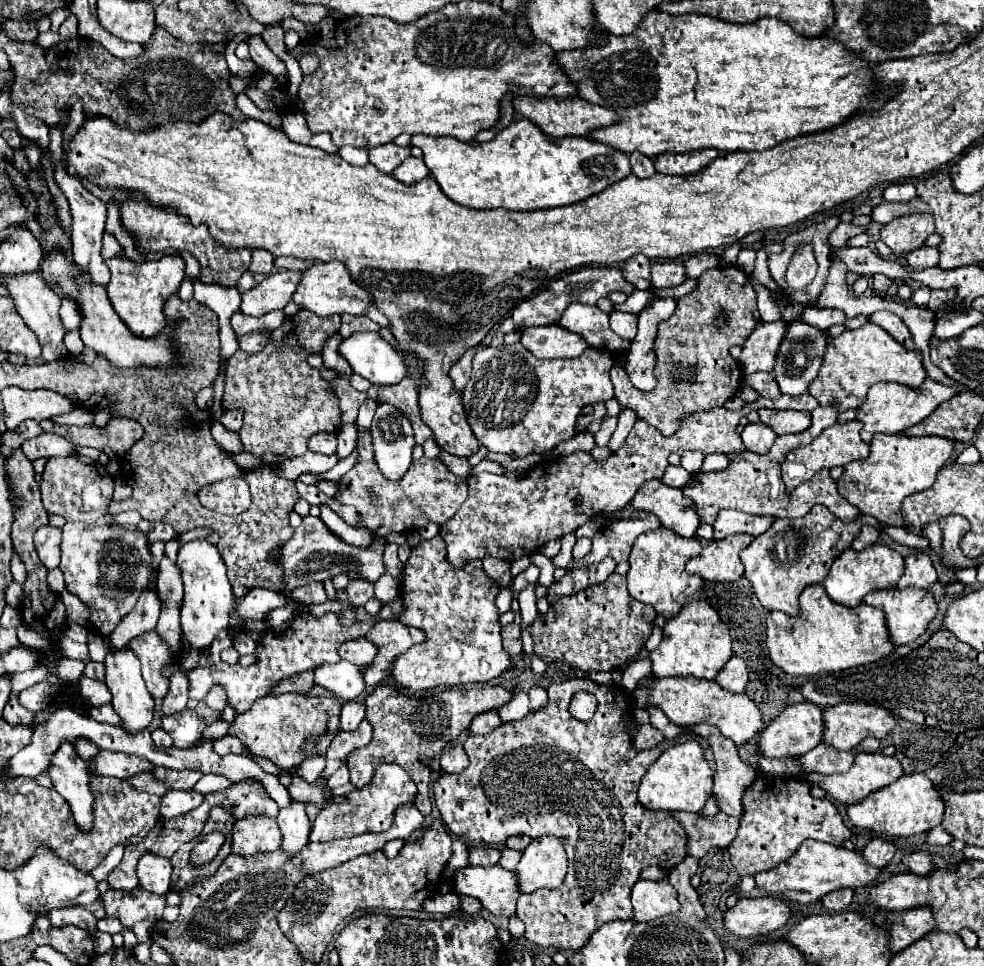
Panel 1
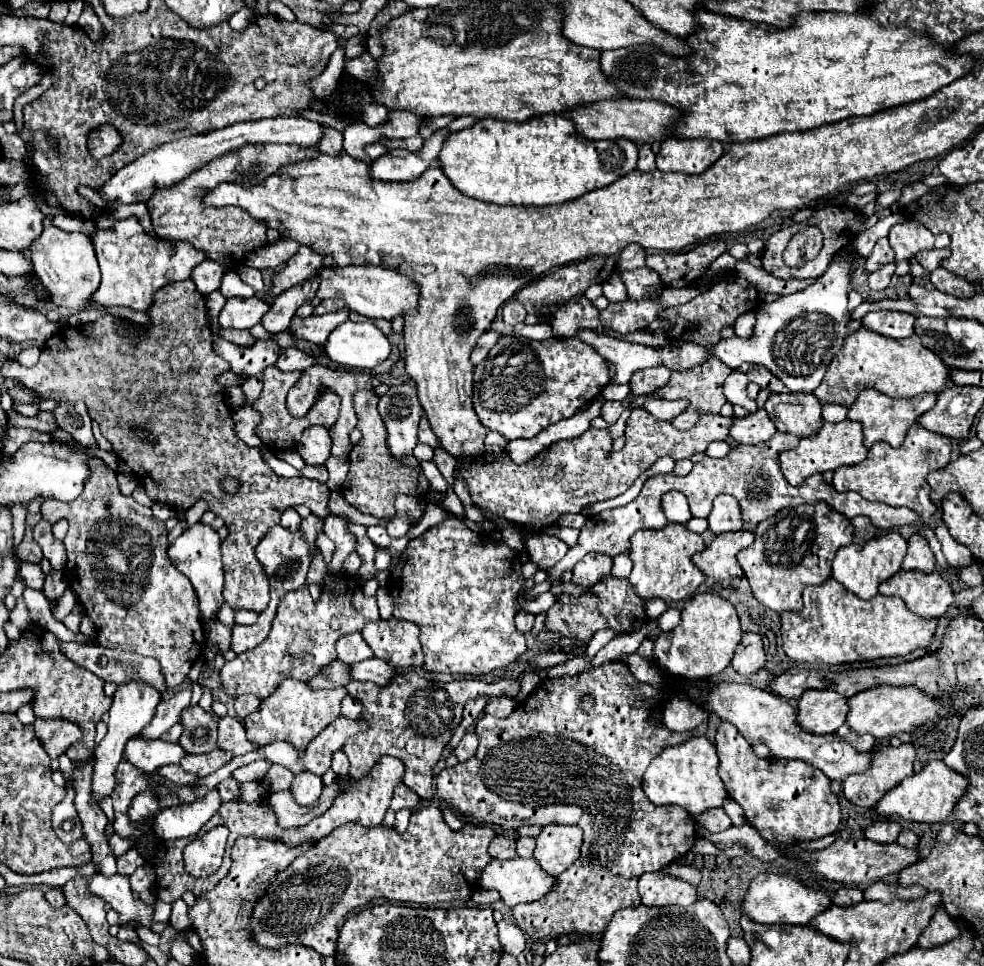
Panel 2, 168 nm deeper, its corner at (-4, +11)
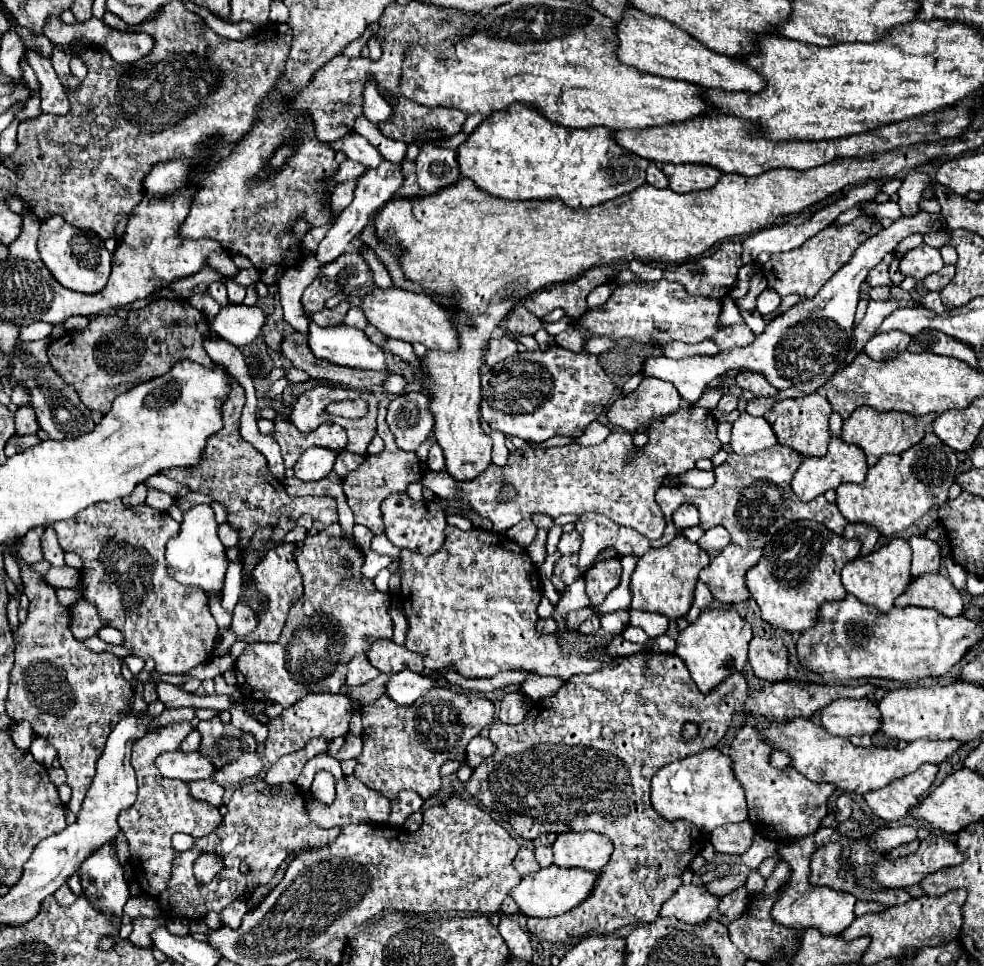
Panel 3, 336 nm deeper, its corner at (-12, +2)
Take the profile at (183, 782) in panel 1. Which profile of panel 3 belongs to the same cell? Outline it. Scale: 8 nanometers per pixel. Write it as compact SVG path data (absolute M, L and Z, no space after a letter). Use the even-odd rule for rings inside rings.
M248 753L248 755L242 755L238 759L230 761L228 765L220 767L218 771L214 771L212 781L216 781L222 787L232 787L232 785L244 781L246 777L258 775L262 769L264 769L264 763L262 763L260 755L258 753Z

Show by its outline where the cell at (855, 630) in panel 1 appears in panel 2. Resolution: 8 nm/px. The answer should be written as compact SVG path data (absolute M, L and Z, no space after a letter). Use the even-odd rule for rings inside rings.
M834 578L808 588L802 612L782 614L784 652L796 662L852 664L862 660L906 656L916 648L928 648L936 626L936 618L926 620L916 616L898 596L878 594L872 600L860 600L844 590L844 586Z

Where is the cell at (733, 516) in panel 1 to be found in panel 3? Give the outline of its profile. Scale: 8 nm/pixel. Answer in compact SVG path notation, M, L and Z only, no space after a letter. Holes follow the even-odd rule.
M724 527L708 529L708 531L698 539L698 545L700 545L704 551L722 551L728 543L730 543L730 533L728 533Z

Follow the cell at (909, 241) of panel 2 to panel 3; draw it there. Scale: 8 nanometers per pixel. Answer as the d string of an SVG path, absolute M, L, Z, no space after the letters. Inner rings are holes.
M922 243L916 249L910 249L902 259L900 259L900 271L908 277L924 279L930 273L940 271L944 265L942 255L938 249Z

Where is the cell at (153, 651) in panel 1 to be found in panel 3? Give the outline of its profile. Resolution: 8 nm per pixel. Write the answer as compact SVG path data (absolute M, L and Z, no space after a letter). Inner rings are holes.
M120 499L112 501L112 503L96 503L96 505L90 505L86 507L84 511L80 511L78 515L74 515L74 519L66 519L62 523L54 523L52 525L56 535L58 535L58 541L60 541L60 547L64 551L74 551L80 555L82 559L82 593L84 593L84 599L94 603L96 609L98 609L98 615L100 619L104 621L104 625L110 625L114 629L118 629L122 635L124 635L124 647L136 655L136 657L142 657L144 661L150 657L154 659L156 663L156 671L158 673L164 673L164 675L186 675L188 671L192 671L194 667L206 663L210 657L212 657L212 651L214 651L214 637L218 635L218 627L214 623L214 617L210 615L210 605L206 603L206 595L202 589L198 587L186 587L186 585L180 585L176 583L174 579L168 577L168 571L166 571L166 559L164 559L164 549L166 549L166 543L170 541L170 537L178 535L178 523L168 515L168 513L162 513L162 511L156 511L148 505L138 505L138 507L124 507Z

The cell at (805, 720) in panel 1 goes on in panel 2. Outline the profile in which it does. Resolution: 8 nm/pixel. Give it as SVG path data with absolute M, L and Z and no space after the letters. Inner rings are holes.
M806 690L798 702L798 722L814 734L836 732L848 716L848 698L834 690Z

